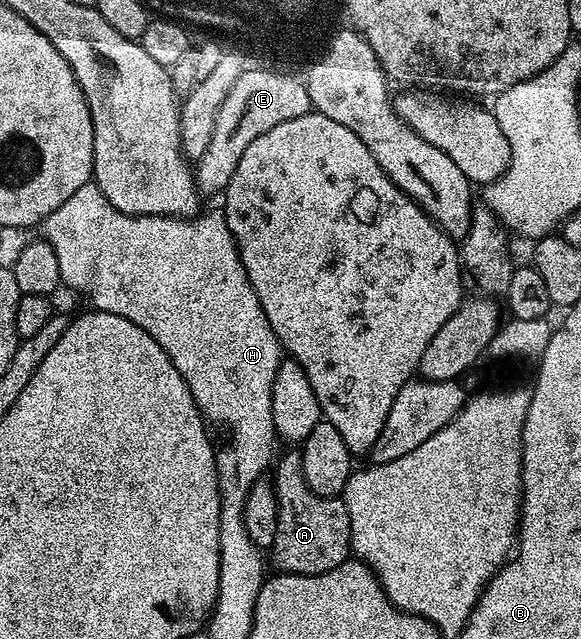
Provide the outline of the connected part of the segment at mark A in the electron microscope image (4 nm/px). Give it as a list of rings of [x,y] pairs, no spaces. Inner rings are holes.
[[[299,452],[282,453],[275,458],[274,472],[270,477],[278,503],[276,534],[274,535],[274,543],[270,547],[271,564],[273,561],[277,565],[275,568],[282,573],[302,573],[305,575],[315,575],[336,569],[350,557],[352,532],[350,531],[350,515],[346,511],[344,502],[340,497],[323,497],[310,491],[310,487],[306,483],[306,475],[302,471],[302,459]]]

